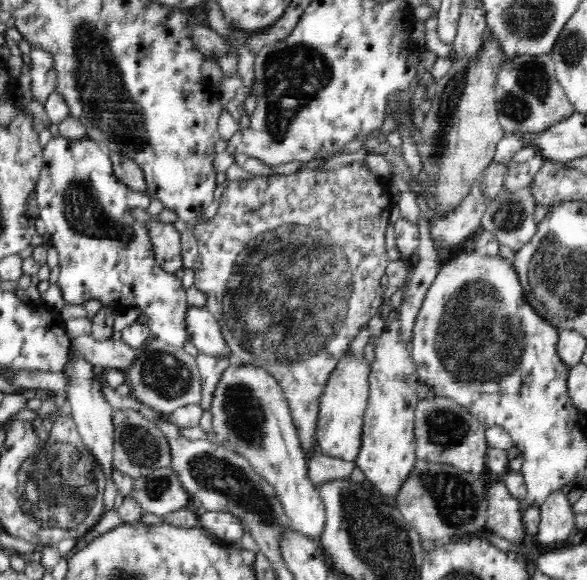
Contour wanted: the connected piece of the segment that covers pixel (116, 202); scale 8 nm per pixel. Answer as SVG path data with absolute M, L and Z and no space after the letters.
M62 135L53 136L43 147L43 167L35 191L39 217L44 221L59 255L58 283L65 303L84 306L86 301L97 299L102 306L110 308L138 307L142 314L148 315L147 326L153 338L182 348L189 339L186 312L190 305L186 290L175 274L164 271L156 263L148 230L132 214L136 208L146 210L152 197L130 189L114 176L108 147L88 137L72 140Z

